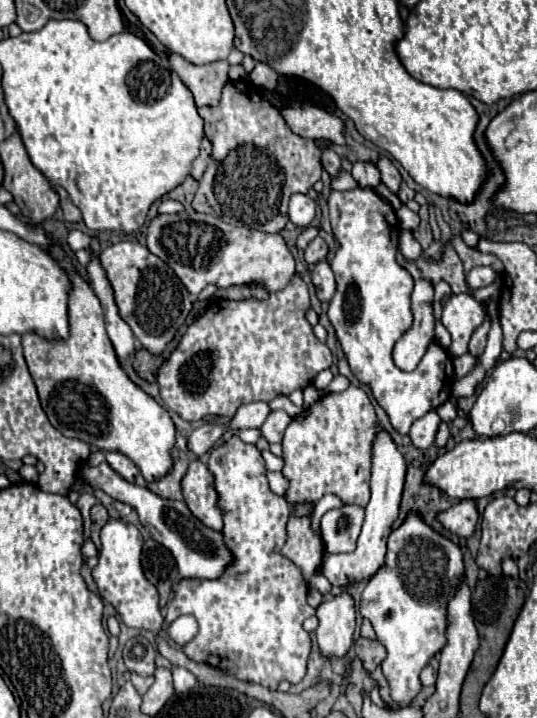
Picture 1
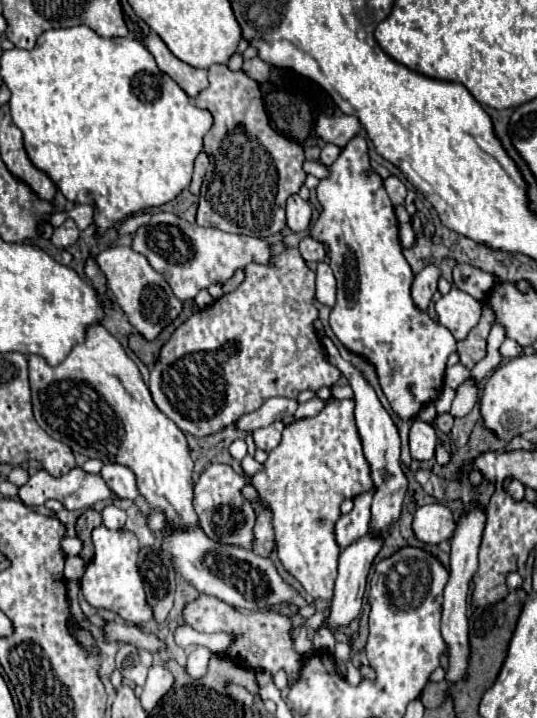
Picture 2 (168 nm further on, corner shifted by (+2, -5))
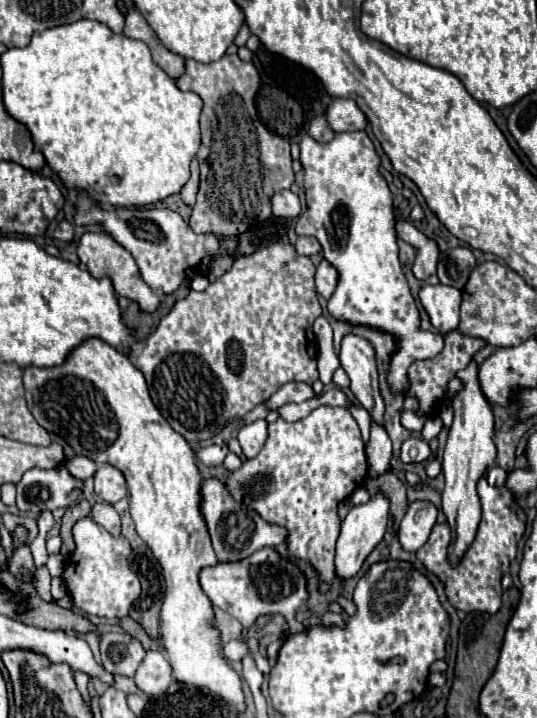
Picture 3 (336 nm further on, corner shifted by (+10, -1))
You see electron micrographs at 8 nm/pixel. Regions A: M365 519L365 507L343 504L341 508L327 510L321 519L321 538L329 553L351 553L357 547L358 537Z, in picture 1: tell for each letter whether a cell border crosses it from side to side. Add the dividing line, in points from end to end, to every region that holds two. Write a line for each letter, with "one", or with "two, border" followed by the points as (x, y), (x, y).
A: one

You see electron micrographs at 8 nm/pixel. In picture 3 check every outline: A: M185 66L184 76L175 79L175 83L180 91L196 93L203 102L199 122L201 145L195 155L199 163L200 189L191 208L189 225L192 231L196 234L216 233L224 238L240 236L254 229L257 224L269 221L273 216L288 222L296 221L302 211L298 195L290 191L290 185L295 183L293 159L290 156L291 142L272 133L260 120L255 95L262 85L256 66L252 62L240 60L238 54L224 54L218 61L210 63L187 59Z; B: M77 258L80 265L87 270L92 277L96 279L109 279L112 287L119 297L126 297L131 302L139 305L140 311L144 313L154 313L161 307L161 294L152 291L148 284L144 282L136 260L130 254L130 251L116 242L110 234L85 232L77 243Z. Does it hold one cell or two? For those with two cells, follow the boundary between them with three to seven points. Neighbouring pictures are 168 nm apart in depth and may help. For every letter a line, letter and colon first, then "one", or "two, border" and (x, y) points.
A: two, border (289, 188), (280, 189), (271, 197), (271, 213), (273, 215)
B: one

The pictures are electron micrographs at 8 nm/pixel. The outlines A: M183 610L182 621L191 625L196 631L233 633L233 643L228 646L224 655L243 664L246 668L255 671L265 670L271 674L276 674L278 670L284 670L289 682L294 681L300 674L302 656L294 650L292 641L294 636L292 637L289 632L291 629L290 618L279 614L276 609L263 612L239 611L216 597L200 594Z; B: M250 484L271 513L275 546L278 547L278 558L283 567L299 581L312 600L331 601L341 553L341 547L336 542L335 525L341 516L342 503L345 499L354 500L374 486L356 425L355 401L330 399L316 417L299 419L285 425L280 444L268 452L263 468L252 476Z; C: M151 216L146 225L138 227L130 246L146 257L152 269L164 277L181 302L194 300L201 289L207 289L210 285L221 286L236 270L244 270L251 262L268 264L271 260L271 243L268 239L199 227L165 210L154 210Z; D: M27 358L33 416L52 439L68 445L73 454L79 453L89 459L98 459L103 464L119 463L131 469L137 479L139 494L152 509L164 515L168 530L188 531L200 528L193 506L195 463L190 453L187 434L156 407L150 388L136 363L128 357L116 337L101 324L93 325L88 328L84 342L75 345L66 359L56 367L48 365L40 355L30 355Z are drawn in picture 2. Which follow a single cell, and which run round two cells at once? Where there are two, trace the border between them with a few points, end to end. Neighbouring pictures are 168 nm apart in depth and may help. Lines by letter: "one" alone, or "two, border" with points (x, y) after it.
A: one
B: one
C: one
D: one

